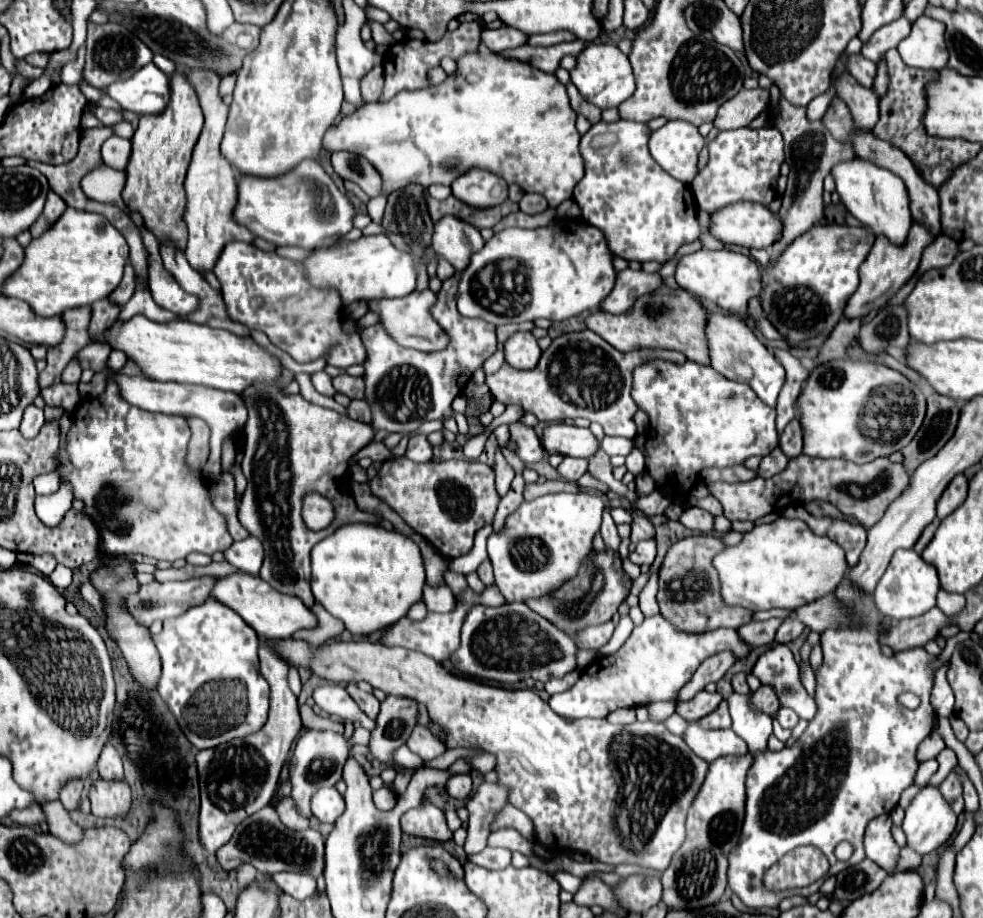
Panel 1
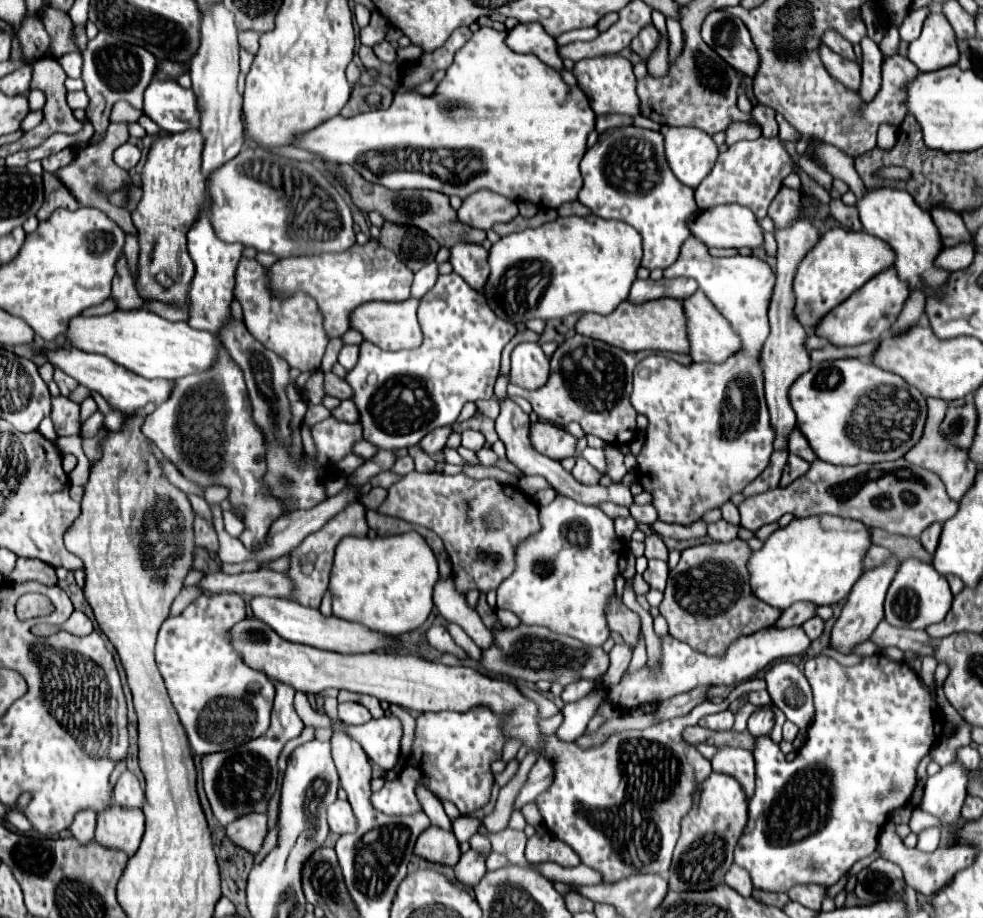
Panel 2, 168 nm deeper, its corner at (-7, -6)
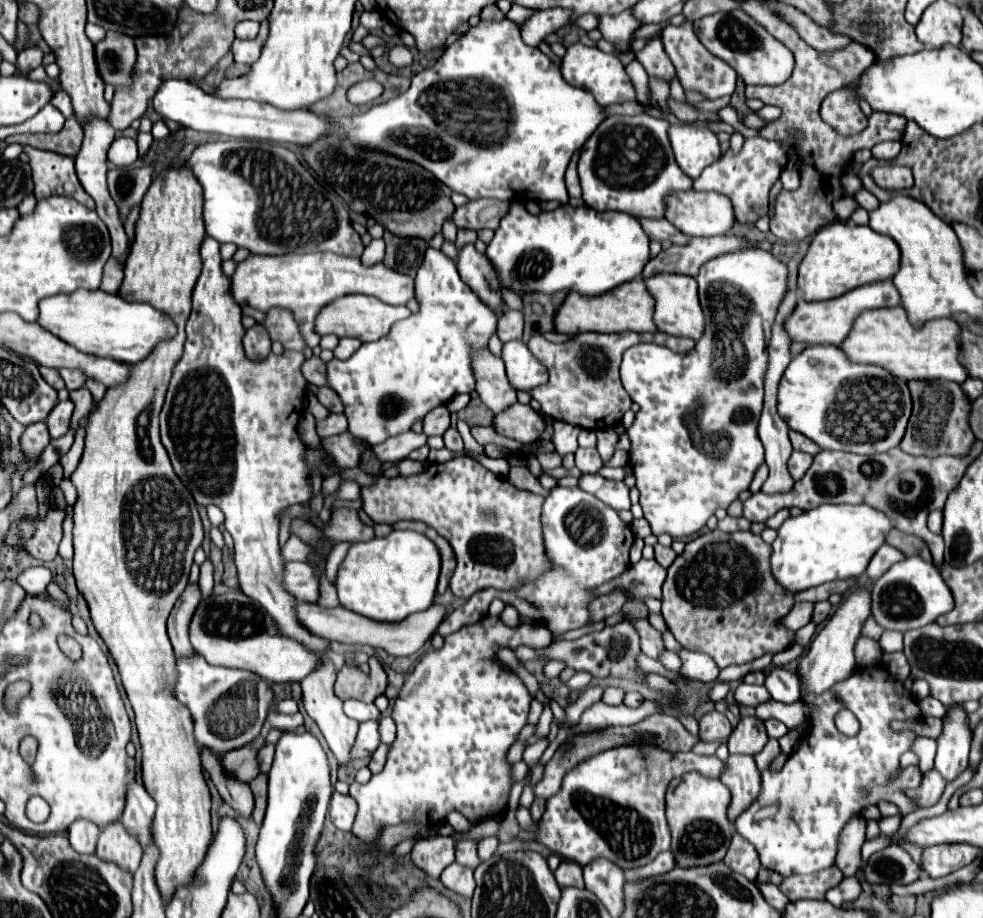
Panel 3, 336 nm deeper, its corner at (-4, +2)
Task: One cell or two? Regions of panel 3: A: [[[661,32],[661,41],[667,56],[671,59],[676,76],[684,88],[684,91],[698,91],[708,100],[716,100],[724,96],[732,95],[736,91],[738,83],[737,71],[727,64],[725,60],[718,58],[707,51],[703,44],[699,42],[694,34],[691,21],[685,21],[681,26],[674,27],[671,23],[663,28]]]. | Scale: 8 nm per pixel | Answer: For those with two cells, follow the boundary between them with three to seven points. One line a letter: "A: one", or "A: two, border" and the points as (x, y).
A: one

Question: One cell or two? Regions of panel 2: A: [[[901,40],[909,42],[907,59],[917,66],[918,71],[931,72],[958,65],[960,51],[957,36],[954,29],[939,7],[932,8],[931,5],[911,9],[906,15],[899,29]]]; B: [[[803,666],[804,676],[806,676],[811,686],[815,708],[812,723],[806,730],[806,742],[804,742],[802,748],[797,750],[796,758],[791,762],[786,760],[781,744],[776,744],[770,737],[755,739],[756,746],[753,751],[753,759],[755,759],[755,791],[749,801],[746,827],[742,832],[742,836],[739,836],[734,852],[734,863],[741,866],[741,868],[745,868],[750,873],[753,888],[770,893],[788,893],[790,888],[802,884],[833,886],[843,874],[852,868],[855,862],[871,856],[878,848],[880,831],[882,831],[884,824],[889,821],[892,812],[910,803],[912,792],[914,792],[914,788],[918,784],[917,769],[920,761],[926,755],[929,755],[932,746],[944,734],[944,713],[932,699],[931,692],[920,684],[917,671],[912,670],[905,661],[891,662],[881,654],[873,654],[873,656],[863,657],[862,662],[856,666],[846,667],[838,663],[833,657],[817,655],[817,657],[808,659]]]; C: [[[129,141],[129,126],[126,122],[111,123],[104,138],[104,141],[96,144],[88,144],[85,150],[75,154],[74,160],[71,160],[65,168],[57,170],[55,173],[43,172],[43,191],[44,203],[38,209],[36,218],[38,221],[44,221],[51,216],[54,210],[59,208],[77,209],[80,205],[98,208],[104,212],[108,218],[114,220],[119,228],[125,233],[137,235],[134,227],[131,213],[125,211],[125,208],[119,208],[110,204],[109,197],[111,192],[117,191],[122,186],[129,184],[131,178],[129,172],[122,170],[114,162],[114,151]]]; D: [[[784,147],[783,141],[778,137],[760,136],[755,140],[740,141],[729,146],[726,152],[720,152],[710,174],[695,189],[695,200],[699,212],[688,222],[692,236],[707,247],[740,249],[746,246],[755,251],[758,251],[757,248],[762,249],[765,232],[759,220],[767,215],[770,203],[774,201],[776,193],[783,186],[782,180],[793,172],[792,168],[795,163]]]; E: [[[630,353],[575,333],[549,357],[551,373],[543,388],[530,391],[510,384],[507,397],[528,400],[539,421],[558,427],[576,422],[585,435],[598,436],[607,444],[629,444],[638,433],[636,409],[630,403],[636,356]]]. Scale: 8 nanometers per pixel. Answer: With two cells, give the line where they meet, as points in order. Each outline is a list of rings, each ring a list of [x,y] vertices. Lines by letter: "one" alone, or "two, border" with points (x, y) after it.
A: two, border (932, 8), (923, 19), (919, 36), (909, 43)
B: one
C: two, border (55, 173), (69, 189), (81, 204)
D: two, border (699, 211), (711, 205), (735, 202), (747, 207), (758, 221)
E: one

